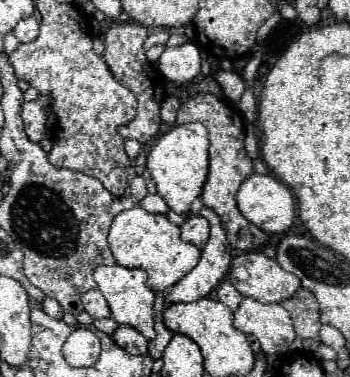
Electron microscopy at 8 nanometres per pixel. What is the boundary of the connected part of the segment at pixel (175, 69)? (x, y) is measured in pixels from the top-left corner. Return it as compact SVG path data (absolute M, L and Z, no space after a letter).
M193 43L167 47L159 57L159 71L177 83L191 81L201 71L201 57Z

